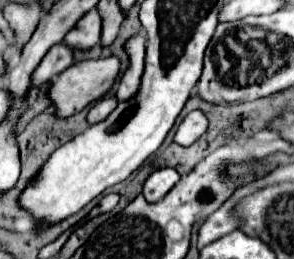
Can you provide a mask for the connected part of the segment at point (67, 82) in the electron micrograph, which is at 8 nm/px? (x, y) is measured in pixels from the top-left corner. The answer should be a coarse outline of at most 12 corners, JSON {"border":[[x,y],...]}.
{"border":[[83,60],[51,82],[47,98],[69,118],[111,90],[119,60]]}

